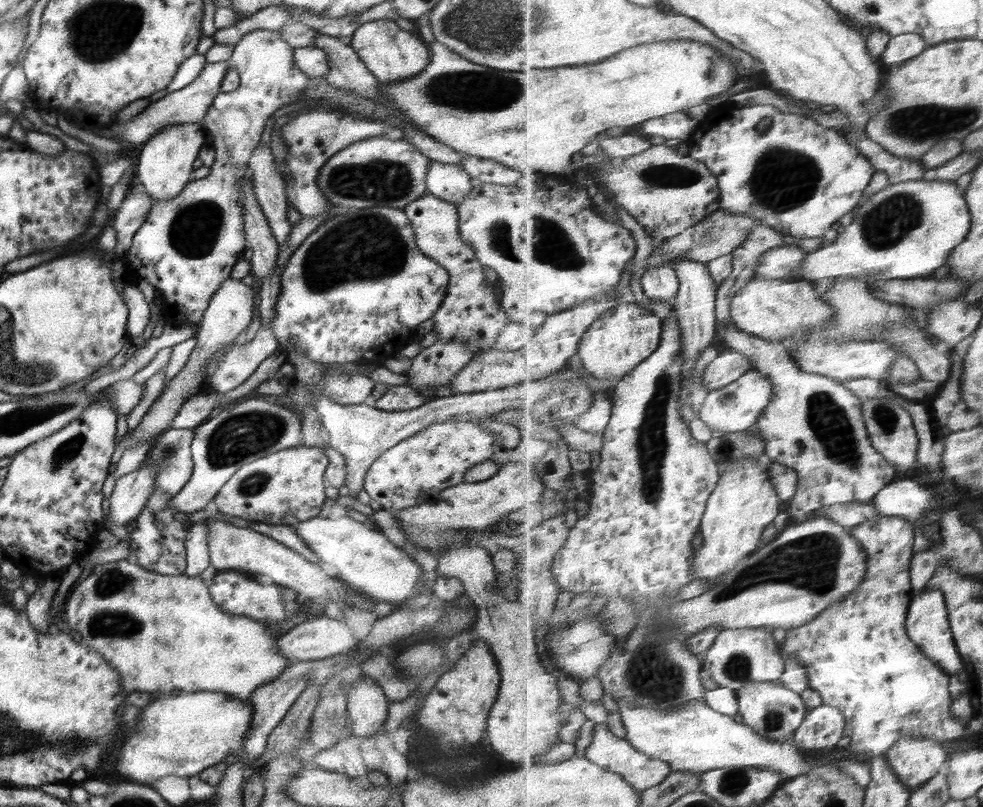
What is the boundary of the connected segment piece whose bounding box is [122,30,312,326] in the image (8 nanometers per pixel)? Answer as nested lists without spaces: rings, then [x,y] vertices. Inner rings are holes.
[[[252,30],[244,34],[234,45],[232,56],[227,60],[238,71],[240,82],[232,92],[219,91],[207,116],[202,120],[206,134],[212,136],[215,161],[210,174],[201,179],[190,180],[180,194],[172,199],[158,201],[148,212],[144,224],[136,231],[130,248],[122,255],[129,271],[148,280],[158,291],[162,300],[161,315],[165,323],[175,326],[199,325],[212,294],[224,279],[231,276],[232,269],[246,250],[242,204],[240,204],[240,181],[248,168],[248,159],[258,145],[269,117],[285,105],[295,103],[300,92],[311,84],[311,77],[303,73],[294,62],[294,49],[270,30]]]

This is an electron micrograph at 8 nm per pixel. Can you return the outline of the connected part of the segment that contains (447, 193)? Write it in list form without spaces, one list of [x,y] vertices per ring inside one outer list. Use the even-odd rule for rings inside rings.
[[[430,161],[426,190],[440,200],[458,204],[474,187],[474,181],[460,165]]]

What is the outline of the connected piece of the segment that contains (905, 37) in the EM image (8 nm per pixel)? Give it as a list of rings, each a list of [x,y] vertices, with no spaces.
[[[912,32],[912,34],[903,34],[893,37],[888,45],[888,50],[884,53],[883,64],[902,64],[912,58],[922,55],[924,50],[928,50],[928,41],[924,36]]]

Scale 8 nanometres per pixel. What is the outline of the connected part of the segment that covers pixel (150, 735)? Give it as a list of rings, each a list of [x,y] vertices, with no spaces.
[[[177,692],[167,694],[168,698],[156,700],[142,708],[140,720],[136,721],[136,729],[120,742],[116,750],[115,769],[131,782],[148,785],[149,787],[164,776],[178,776],[187,779],[197,776],[205,768],[224,762],[228,754],[242,756],[244,735],[250,729],[252,704],[232,698],[222,692]]]

